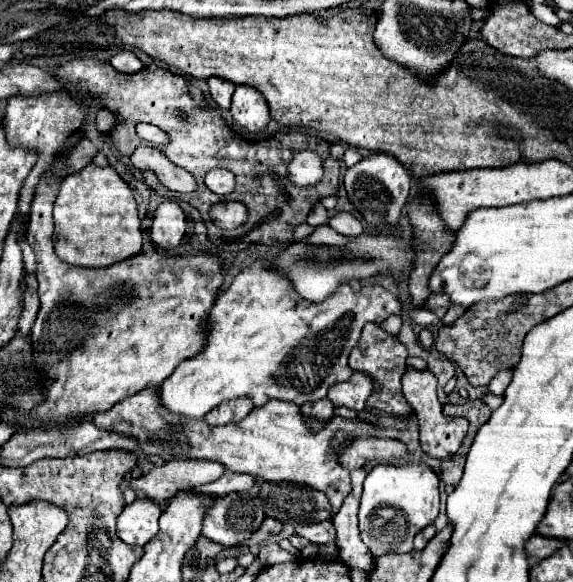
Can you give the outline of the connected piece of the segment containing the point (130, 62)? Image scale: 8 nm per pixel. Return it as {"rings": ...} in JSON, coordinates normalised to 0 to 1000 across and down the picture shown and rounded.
{"rings":[[[206,88],[202,95],[195,95],[192,101],[192,112],[202,119],[202,122],[213,122],[213,125],[237,125],[244,122],[251,112],[248,105],[230,91],[230,88]]]}

